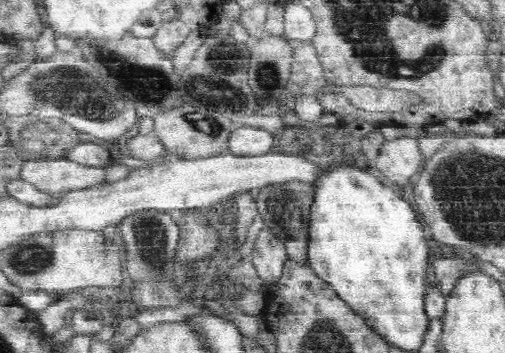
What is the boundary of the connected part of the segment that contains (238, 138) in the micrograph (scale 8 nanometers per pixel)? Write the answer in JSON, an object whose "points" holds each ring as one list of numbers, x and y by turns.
{"points":[[242,126,235,129,228,137,228,151,237,156,264,155,272,149,274,133,267,130]]}

